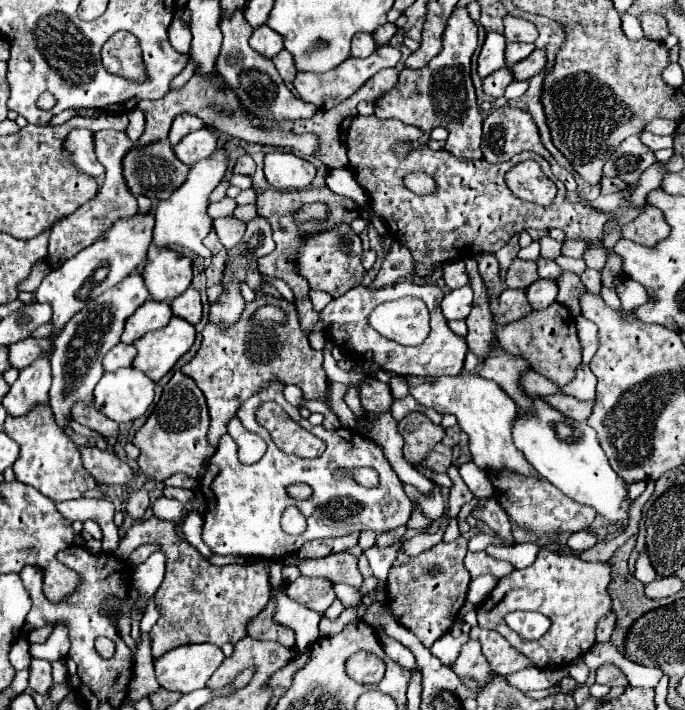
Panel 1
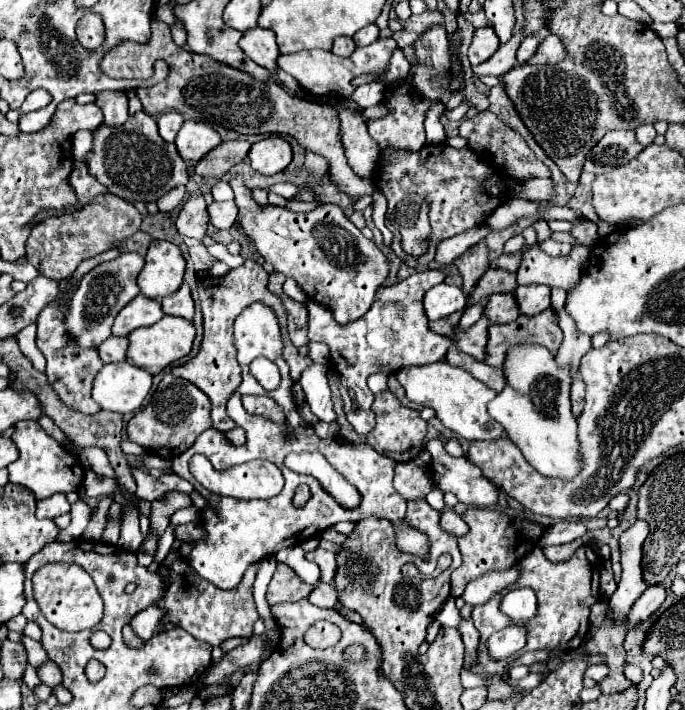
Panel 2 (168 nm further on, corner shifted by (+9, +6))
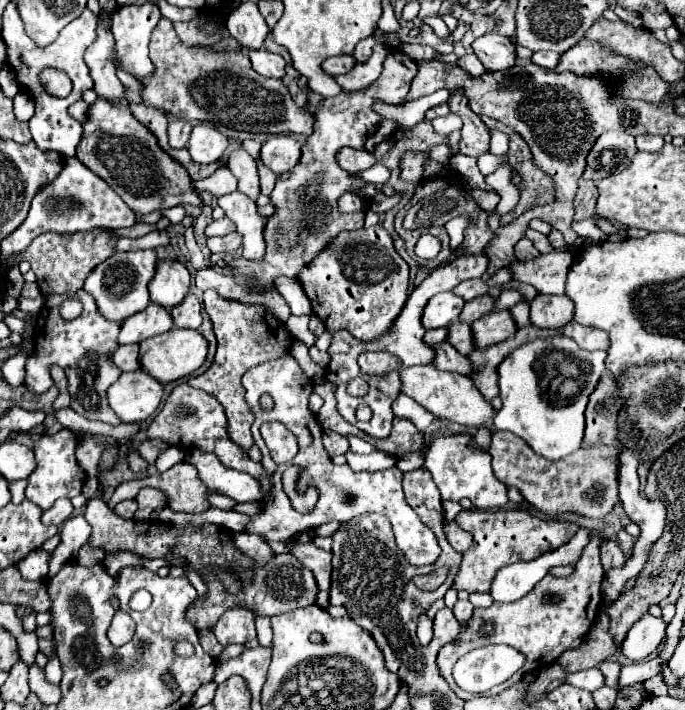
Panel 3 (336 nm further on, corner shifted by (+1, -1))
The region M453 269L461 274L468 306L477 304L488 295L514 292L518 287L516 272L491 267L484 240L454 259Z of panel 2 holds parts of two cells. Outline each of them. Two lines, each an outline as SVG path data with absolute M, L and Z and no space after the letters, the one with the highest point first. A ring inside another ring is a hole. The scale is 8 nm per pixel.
M479 241L474 247L467 248L463 255L454 259L453 269L461 274L462 290L466 298L471 295L480 277L491 267L486 243Z
M490 267L476 283L475 289L467 299L467 305L477 304L481 299L495 293L514 292L517 287L516 272Z

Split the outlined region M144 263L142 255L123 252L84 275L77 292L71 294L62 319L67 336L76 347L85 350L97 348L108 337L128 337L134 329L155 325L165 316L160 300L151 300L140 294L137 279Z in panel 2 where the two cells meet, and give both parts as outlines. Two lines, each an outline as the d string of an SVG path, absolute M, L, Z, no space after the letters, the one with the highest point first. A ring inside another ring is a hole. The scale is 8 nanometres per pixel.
M123 252L116 259L101 263L84 275L77 292L71 294L62 319L67 336L76 347L85 350L97 348L108 337L112 337L112 327L119 311L140 294L137 279L144 263L142 255Z
M138 294L119 311L112 327L112 336L128 337L134 329L155 325L164 316L160 300Z

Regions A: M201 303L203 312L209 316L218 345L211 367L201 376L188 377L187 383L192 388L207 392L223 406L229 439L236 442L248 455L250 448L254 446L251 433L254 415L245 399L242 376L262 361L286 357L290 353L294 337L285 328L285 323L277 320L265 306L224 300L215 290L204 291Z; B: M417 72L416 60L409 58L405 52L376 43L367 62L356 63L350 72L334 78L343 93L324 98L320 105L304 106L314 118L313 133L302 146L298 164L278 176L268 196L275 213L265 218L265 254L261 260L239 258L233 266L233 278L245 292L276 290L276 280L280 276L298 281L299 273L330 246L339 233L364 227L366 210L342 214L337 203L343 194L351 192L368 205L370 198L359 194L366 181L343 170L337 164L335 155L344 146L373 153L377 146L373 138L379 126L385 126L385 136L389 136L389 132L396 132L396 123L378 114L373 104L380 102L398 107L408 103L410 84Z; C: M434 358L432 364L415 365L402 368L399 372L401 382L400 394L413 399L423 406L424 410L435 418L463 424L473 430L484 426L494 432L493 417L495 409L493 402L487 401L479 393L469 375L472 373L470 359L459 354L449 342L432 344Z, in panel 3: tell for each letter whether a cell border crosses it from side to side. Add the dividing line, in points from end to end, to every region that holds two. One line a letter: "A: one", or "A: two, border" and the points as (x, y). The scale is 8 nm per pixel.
A: one
B: two, border (390, 49), (383, 62), (382, 71), (373, 82), (363, 89), (343, 93)
C: two, border (431, 364), (442, 370), (456, 371), (468, 376)

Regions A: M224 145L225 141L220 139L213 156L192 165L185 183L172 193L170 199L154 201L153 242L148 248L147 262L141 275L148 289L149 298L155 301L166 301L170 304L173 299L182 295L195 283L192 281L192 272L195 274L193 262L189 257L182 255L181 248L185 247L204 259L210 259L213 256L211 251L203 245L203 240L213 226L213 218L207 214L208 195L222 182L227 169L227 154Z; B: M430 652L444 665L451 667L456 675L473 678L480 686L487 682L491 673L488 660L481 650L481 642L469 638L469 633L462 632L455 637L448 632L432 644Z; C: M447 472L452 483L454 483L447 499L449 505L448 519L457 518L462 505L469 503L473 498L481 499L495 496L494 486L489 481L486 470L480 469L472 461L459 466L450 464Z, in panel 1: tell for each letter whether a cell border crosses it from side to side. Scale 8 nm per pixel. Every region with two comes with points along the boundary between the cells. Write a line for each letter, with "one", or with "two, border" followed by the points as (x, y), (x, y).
A: two, border (152, 243), (160, 247), (177, 247), (179, 249)
B: two, border (469, 640), (459, 648), (451, 666)
C: two, border (459, 466), (459, 475), (474, 497)

